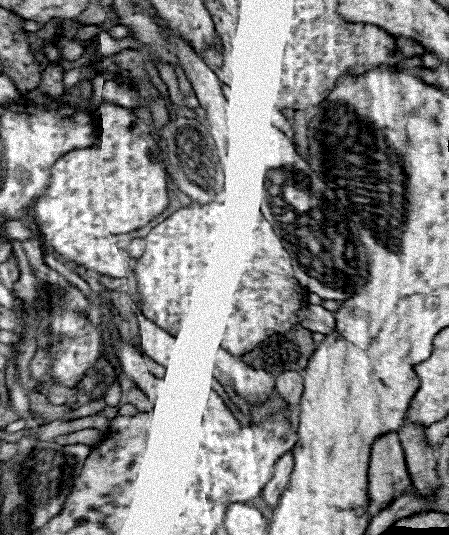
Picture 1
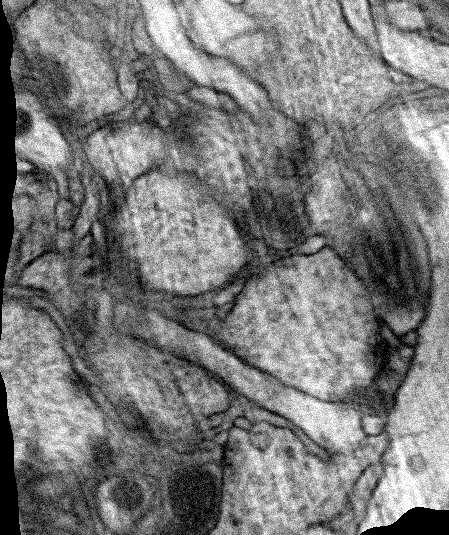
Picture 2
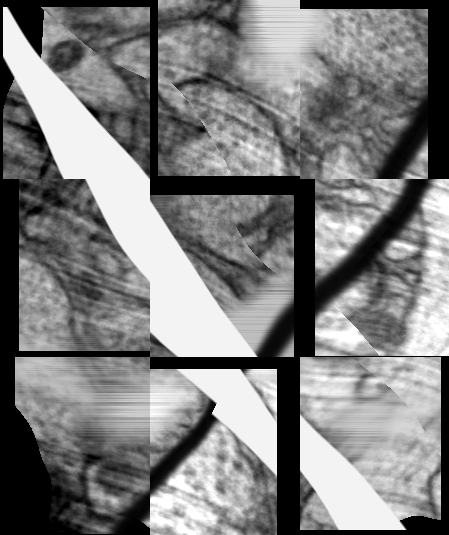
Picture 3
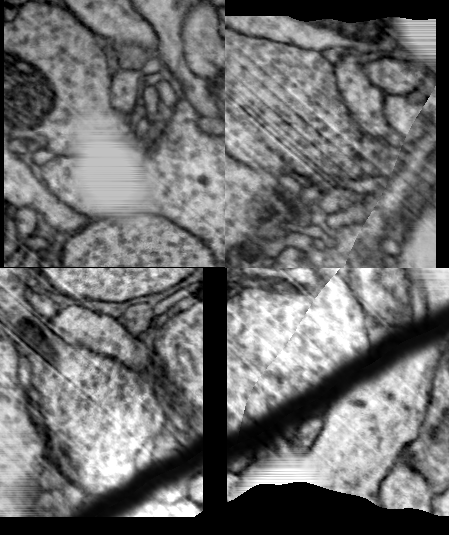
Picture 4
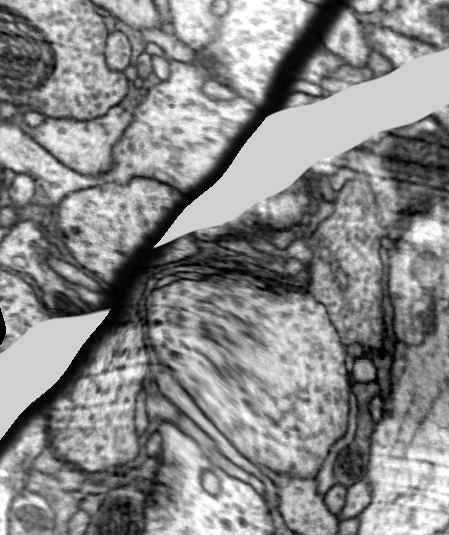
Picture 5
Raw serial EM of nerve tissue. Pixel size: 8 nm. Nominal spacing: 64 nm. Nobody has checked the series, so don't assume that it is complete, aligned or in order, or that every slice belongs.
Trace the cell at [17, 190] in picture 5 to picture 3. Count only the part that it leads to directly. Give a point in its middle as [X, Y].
[123, 121]

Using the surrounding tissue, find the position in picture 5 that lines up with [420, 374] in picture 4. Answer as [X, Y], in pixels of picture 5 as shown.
[448, 473]

